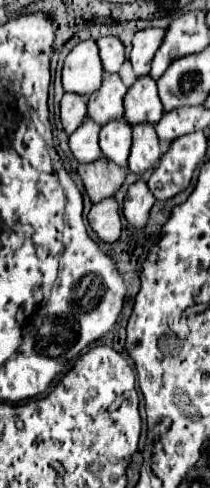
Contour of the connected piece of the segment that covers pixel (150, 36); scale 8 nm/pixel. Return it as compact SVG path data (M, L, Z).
M141 29L133 37L133 49L131 49L131 65L135 69L135 75L141 77L151 71L151 61L161 47L165 37L165 29Z

